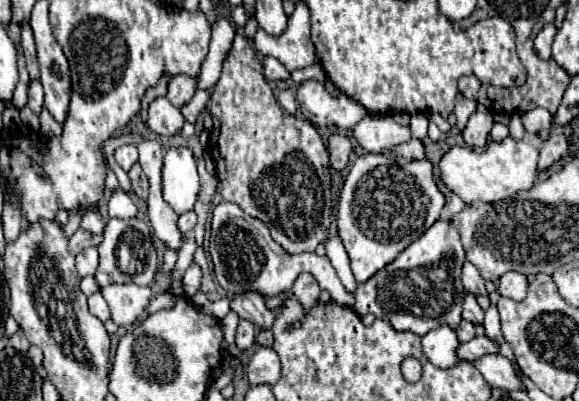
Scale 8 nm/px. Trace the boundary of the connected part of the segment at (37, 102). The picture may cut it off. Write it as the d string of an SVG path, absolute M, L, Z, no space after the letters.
M31 82L27 106L29 106L35 114L39 114L39 112L43 110L43 86L41 86L41 82Z

